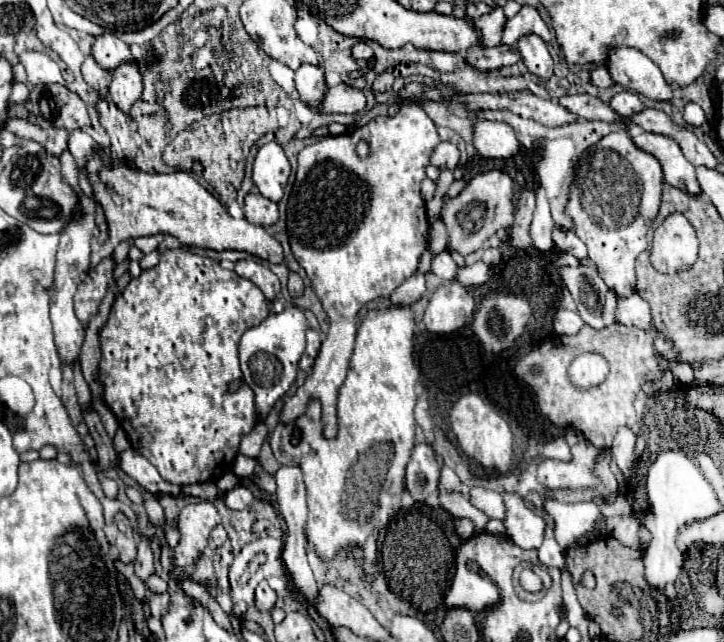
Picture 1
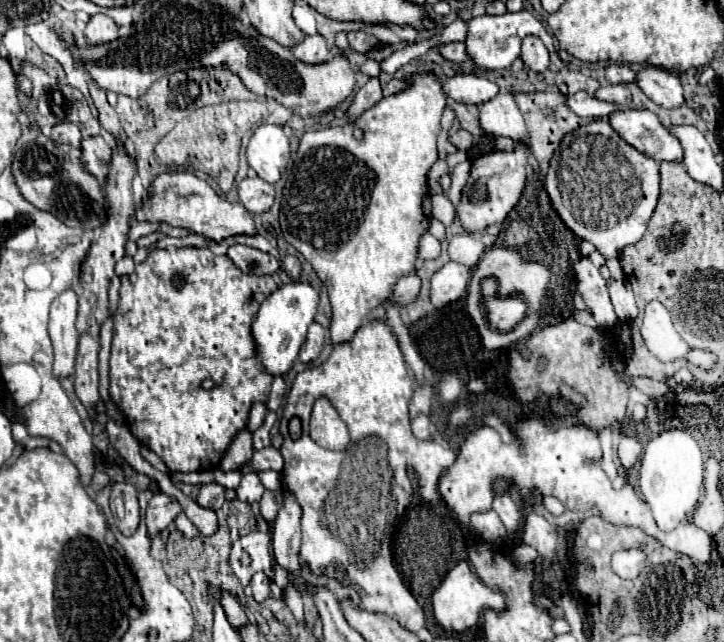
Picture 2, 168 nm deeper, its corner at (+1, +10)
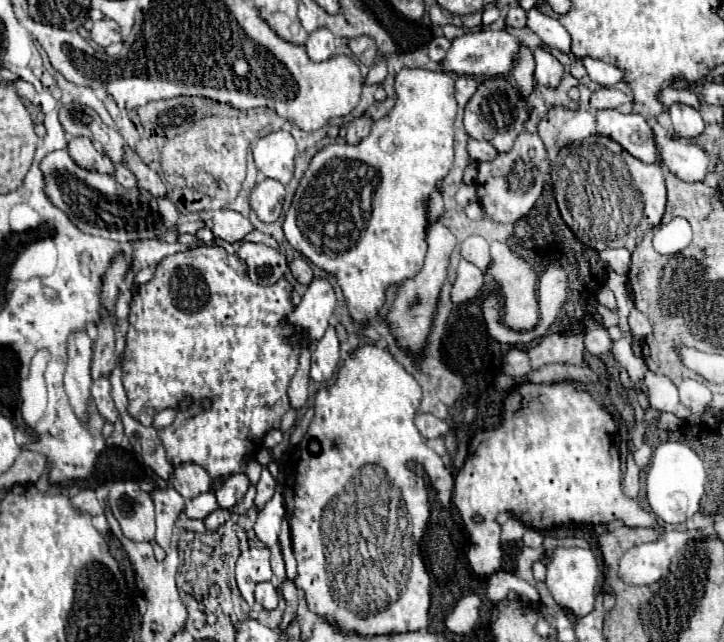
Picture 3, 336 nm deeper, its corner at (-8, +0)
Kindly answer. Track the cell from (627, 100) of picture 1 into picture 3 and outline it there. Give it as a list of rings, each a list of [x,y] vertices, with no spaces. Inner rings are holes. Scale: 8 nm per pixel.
[[[600,87],[590,97],[592,111],[600,109],[616,109],[620,113],[632,113],[632,97],[614,89],[614,87]]]

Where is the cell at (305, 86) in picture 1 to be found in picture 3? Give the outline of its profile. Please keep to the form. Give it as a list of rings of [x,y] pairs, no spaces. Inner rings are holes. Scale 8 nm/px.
[[[320,27],[308,35],[306,51],[312,61],[326,61],[336,55],[336,37],[326,27]]]

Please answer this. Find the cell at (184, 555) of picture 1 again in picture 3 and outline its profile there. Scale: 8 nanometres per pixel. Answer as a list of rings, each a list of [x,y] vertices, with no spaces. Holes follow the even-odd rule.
[[[234,473],[230,475],[222,487],[216,491],[216,497],[218,497],[218,507],[222,509],[232,509],[248,491],[250,487],[250,481],[244,473]]]

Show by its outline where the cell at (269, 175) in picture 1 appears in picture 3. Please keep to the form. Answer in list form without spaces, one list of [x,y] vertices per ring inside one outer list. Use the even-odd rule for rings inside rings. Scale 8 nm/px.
[[[274,131],[260,137],[254,145],[254,161],[266,177],[288,185],[294,173],[296,141],[288,131]]]

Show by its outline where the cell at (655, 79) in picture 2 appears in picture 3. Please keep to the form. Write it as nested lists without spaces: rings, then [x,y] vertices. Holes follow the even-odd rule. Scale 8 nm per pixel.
[[[674,103],[670,107],[670,119],[672,119],[674,131],[678,137],[696,139],[704,131],[704,121],[702,121],[700,113],[688,105]]]

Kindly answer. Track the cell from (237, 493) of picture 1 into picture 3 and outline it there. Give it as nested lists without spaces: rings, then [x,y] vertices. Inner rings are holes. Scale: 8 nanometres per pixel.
[[[264,467],[264,469],[262,469],[262,477],[260,477],[258,485],[256,485],[256,491],[258,491],[258,493],[256,493],[256,507],[262,507],[266,501],[272,499],[274,487],[276,487],[276,481],[274,481],[274,477],[270,475],[270,471]]]

